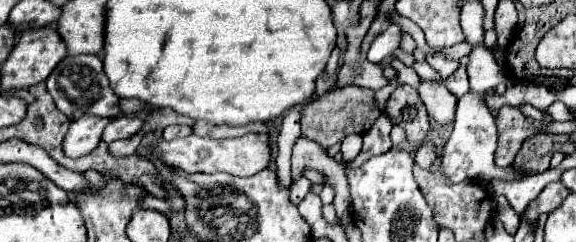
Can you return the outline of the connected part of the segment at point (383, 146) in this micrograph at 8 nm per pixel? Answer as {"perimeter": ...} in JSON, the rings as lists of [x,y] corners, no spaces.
{"perimeter":[[[381,116],[381,118],[363,134],[363,148],[361,148],[361,154],[353,160],[353,166],[361,166],[367,158],[391,150],[391,148],[393,148],[391,138],[389,138],[391,128],[393,128],[391,122],[389,122],[385,116]]]}

